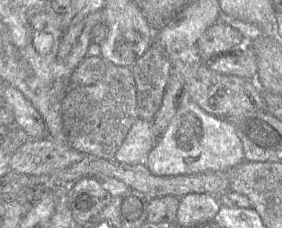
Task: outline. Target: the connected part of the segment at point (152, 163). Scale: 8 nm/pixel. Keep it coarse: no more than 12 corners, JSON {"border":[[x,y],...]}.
{"border":[[187,99],[147,155],[155,176],[243,161],[234,125]]}

